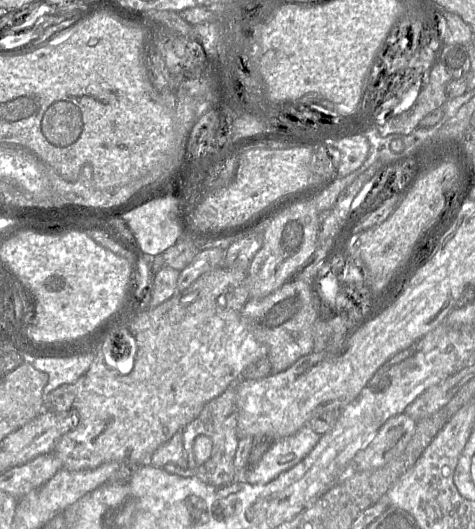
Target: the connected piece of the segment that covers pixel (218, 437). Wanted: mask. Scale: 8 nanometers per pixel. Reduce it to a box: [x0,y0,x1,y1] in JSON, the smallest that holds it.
[163,382,239,486]

